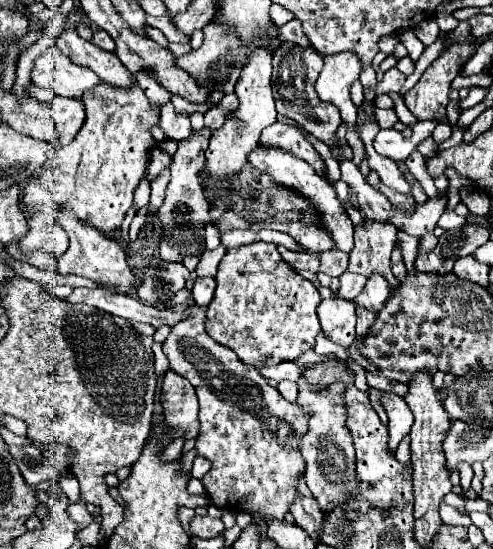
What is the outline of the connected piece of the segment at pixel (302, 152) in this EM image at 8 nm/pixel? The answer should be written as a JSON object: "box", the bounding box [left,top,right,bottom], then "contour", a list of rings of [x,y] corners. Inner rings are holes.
{"box":[259,121,325,177],"contour":[[[277,121],[261,133],[259,145],[267,149],[283,149],[287,153],[293,153],[295,157],[305,159],[319,177],[325,177],[325,161],[321,159],[321,155],[313,149],[313,145],[303,137],[303,133],[297,127]]]}

